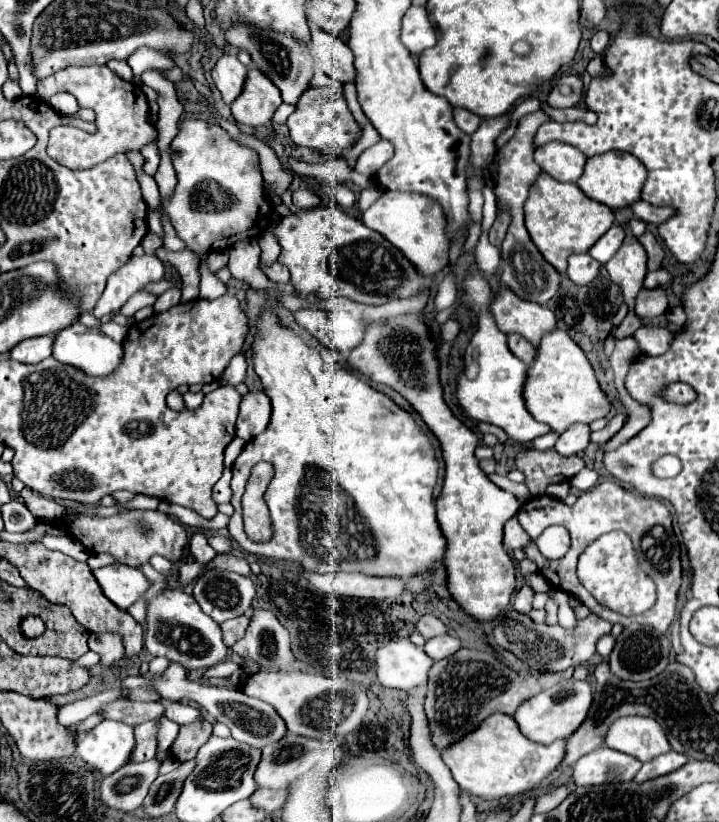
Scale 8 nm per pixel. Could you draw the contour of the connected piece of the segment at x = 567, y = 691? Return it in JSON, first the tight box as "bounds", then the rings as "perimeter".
{"bounds":[514,679,592,745],"perimeter":[[[568,679],[568,681],[560,681],[556,685],[552,685],[550,689],[544,689],[542,693],[534,695],[532,699],[524,701],[514,719],[520,725],[520,731],[524,737],[528,737],[534,743],[540,745],[548,745],[554,739],[564,739],[570,737],[586,719],[588,709],[592,705],[592,687],[590,681],[576,681],[576,679]]]}

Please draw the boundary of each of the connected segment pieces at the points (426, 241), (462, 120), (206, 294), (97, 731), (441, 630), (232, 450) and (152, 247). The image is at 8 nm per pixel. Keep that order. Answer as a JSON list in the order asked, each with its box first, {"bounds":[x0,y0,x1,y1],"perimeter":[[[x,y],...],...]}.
[{"bounds":[362,191,448,277],"perimeter":[[[384,191],[384,195],[364,211],[362,223],[384,235],[424,277],[436,277],[448,265],[448,221],[440,203],[422,193]]]},{"bounds":[452,107,480,135],"perimeter":[[[454,107],[454,109],[452,109],[452,115],[454,115],[456,125],[458,125],[464,133],[468,133],[468,135],[472,135],[472,133],[476,131],[476,127],[480,125],[480,117],[476,117],[474,113],[470,113],[470,111],[466,111],[466,109]]]},{"bounds":[200,253,226,299],"perimeter":[[[208,253],[200,255],[200,297],[216,299],[226,293],[226,285],[208,269]]]},{"bounds":[76,719,134,775],"perimeter":[[[106,719],[78,739],[76,755],[104,775],[112,775],[130,763],[134,747],[132,727]]]},{"bounds":[416,615,448,639],"perimeter":[[[424,615],[418,623],[416,623],[416,631],[424,637],[424,639],[432,639],[438,635],[446,635],[448,627],[434,615]]]},{"bounds":[224,437,244,467],"perimeter":[[[234,437],[232,439],[232,443],[226,447],[226,451],[224,451],[224,467],[232,467],[232,463],[234,463],[234,459],[240,455],[240,451],[242,451],[242,447],[244,447],[244,439],[240,439],[240,437]]]},{"bounds":[141,232,163,254],"perimeter":[[[147,232],[147,234],[144,236],[145,238],[142,239],[141,245],[144,247],[144,251],[147,254],[155,254],[155,251],[157,249],[157,246],[162,246],[163,241],[160,239],[156,234]]]}]

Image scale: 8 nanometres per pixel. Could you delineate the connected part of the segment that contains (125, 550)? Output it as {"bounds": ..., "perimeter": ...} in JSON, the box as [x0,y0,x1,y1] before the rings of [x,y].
{"bounds":[20,489,188,567],"perimeter":[[[22,489],[20,497],[36,519],[58,519],[66,523],[68,532],[72,533],[90,553],[112,553],[118,559],[118,563],[124,565],[138,567],[142,563],[148,563],[148,559],[156,553],[176,563],[182,559],[184,547],[188,543],[188,535],[184,535],[182,525],[160,511],[126,511],[112,517],[88,517],[88,515],[68,513],[64,505],[48,497],[36,495],[28,489]]]}

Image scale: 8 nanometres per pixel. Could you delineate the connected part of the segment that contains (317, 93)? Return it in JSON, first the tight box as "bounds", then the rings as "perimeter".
{"bounds":[288,83,362,161],"perimeter":[[[332,83],[326,87],[310,85],[300,95],[296,103],[296,111],[288,117],[288,129],[290,129],[290,139],[294,145],[310,149],[318,153],[320,157],[324,157],[326,161],[340,157],[346,149],[354,147],[362,135],[362,127],[354,119],[352,111],[348,109],[340,83]]]}

